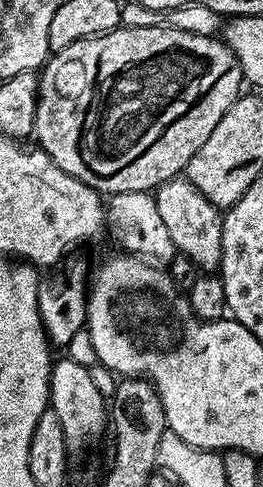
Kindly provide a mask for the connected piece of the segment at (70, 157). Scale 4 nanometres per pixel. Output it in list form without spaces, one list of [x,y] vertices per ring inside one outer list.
[[[125,26],[111,30],[109,34],[94,36],[86,40],[78,40],[70,44],[70,48],[62,48],[62,52],[52,54],[44,63],[38,74],[38,89],[36,91],[36,129],[34,138],[37,138],[39,149],[44,150],[70,176],[82,180],[90,189],[101,196],[111,196],[122,192],[155,191],[157,186],[168,182],[172,178],[183,175],[188,169],[190,160],[206,140],[210,140],[210,132],[218,128],[218,120],[226,116],[226,112],[236,99],[241,97],[244,73],[234,56],[232,49],[219,37],[198,36],[194,32],[182,32],[169,26]]]

